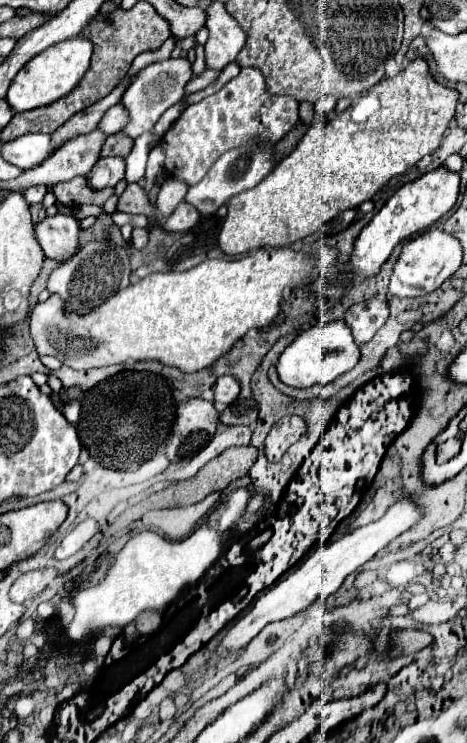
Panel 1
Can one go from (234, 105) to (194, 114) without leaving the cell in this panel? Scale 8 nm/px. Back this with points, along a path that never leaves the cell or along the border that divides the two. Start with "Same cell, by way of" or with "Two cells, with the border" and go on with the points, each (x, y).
Same cell, by way of (215, 113), (209, 126)

